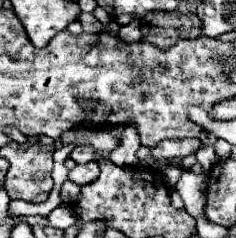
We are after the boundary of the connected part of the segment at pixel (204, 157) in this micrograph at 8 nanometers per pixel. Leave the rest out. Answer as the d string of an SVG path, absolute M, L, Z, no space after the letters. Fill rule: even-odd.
M203 145L198 149L195 156L206 174L211 171L213 165L215 165L215 163L218 161L214 146Z

